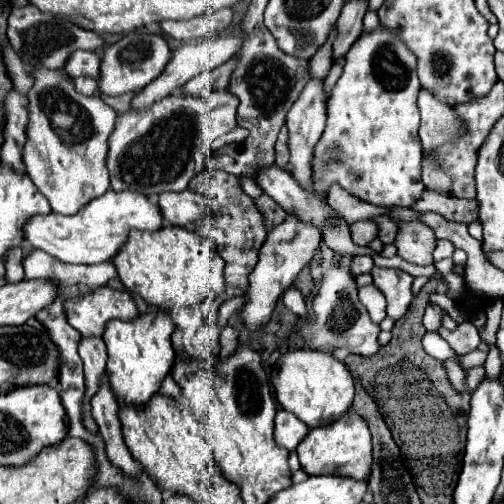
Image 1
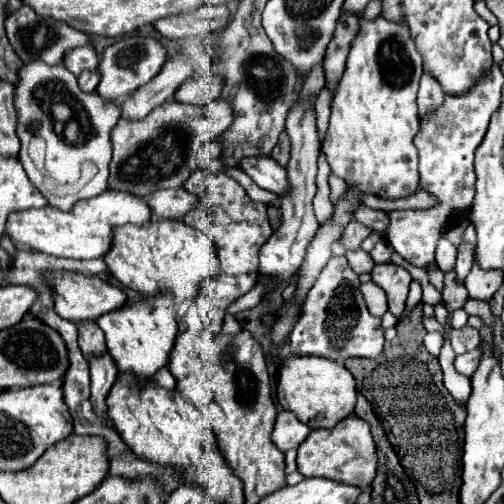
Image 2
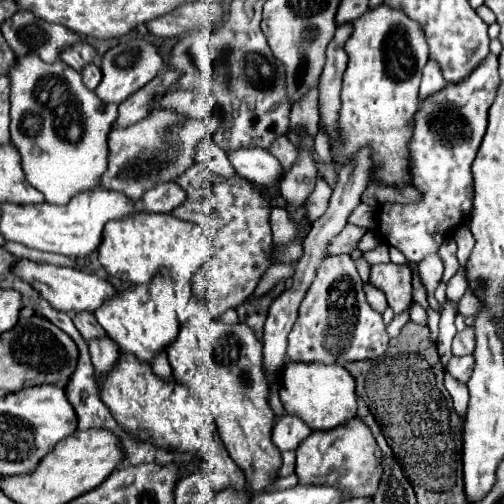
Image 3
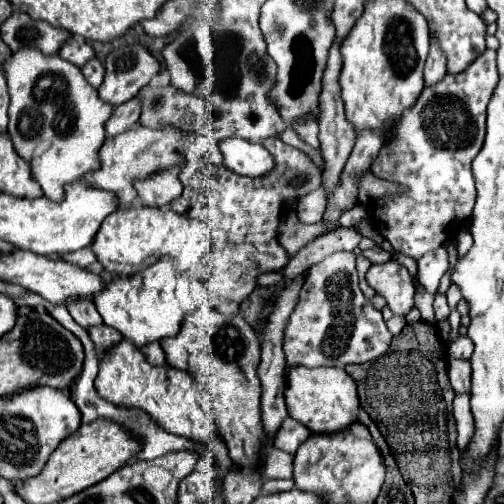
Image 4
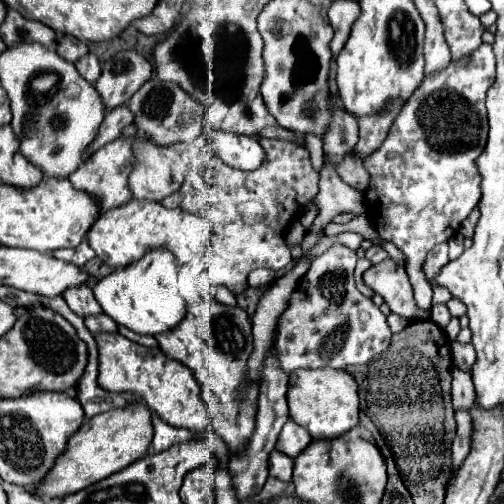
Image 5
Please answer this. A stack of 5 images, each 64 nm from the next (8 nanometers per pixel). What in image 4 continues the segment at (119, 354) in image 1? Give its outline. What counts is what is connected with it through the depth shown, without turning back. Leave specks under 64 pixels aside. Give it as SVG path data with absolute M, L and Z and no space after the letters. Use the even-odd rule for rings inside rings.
M162 258L138 276L116 278L106 284L106 290L96 296L94 304L106 326L118 330L124 340L130 340L136 348L160 342L162 338L176 336L182 324L182 310L174 294L176 270L170 258Z

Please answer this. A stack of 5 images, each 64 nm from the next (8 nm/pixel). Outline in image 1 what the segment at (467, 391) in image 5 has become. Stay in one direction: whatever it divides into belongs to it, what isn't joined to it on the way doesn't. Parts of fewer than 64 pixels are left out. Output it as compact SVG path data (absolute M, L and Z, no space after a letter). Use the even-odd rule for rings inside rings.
M480 342L478 348L476 348L474 352L462 356L462 360L460 360L462 368L472 368L472 366L480 366L480 364L484 364L488 352L490 352L490 344L488 344L488 342Z

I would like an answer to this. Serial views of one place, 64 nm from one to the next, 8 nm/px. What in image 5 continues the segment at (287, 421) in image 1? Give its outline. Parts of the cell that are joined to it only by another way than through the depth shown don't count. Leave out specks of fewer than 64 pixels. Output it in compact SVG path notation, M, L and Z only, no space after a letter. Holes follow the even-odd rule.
M288 420L280 432L280 440L276 442L276 450L294 458L310 444L310 440L312 440L312 436L308 434L308 430L296 426L294 420Z

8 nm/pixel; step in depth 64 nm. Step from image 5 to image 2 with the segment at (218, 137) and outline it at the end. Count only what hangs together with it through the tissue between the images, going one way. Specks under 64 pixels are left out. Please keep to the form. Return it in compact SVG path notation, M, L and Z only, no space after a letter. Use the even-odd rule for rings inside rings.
M244 158L240 168L264 190L274 192L278 198L288 192L288 174L274 158Z

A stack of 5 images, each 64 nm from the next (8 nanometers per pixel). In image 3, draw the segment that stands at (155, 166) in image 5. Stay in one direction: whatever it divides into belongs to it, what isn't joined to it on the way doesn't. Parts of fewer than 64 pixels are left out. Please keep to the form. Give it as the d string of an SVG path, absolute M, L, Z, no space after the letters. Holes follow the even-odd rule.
M158 184L152 190L148 190L142 198L144 210L152 214L170 214L178 204L184 204L186 196L184 190L178 184Z

